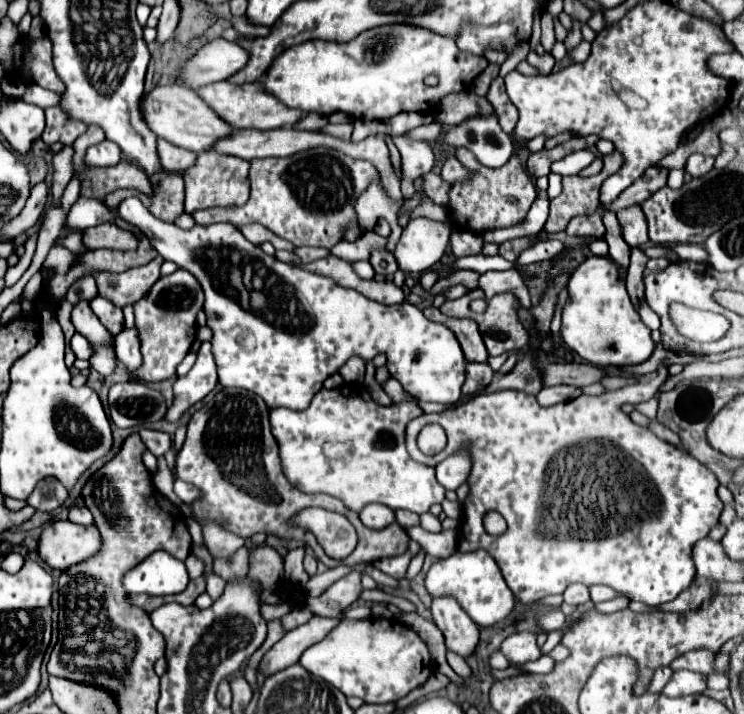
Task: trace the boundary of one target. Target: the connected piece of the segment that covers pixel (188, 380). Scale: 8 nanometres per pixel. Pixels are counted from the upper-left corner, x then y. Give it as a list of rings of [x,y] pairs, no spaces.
[[[205,341],[201,343],[201,349],[197,351],[197,361],[193,365],[193,369],[185,375],[179,377],[173,385],[175,391],[175,401],[169,407],[165,421],[169,423],[177,423],[183,415],[185,409],[189,409],[193,403],[201,401],[201,397],[205,397],[207,393],[211,393],[217,385],[217,365],[213,361],[213,353],[211,353],[211,343]]]

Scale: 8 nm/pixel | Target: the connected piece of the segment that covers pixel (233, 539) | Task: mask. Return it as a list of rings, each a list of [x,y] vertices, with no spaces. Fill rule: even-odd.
[[[213,523],[203,525],[203,537],[205,537],[205,545],[213,557],[231,557],[243,545],[241,537],[237,537]]]

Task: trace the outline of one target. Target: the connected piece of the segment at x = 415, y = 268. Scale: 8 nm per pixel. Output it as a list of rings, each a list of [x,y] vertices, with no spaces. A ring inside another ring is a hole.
[[[411,219],[395,247],[395,259],[405,275],[421,275],[445,253],[451,225],[431,219]]]

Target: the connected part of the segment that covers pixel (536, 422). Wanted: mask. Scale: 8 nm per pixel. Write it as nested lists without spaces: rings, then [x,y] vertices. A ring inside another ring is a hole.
[[[617,389],[617,391],[607,391],[607,393],[599,395],[599,397],[581,395],[581,397],[573,399],[573,401],[567,401],[567,403],[557,403],[557,405],[551,405],[551,407],[539,407],[539,403],[537,403],[537,399],[533,395],[527,395],[527,393],[521,393],[521,391],[497,391],[497,393],[483,393],[483,395],[471,397],[467,403],[461,403],[455,409],[449,409],[449,411],[439,413],[439,415],[425,415],[423,413],[421,417],[413,419],[407,425],[407,431],[405,431],[407,439],[405,441],[407,441],[409,455],[415,461],[425,463],[429,467],[435,467],[439,461],[443,461],[445,457],[457,453],[459,449],[469,449],[473,469],[471,469],[471,475],[469,475],[467,483],[469,483],[471,491],[469,491],[465,503],[463,503],[465,515],[463,515],[463,527],[459,529],[459,551],[485,549],[487,553],[491,553],[491,557],[497,561],[509,589],[513,591],[513,595],[521,603],[531,603],[531,601],[537,601],[537,599],[543,599],[543,597],[549,597],[549,595],[563,593],[571,583],[583,583],[587,587],[591,587],[595,583],[601,583],[601,585],[613,587],[619,593],[625,593],[631,601],[641,601],[645,605],[657,607],[657,605],[673,601],[683,589],[687,589],[691,585],[691,581],[695,577],[695,565],[693,565],[693,559],[691,559],[691,549],[699,539],[709,535],[711,527],[719,521],[719,515],[723,511],[723,501],[717,495],[719,481],[695,457],[683,453],[681,449],[669,445],[667,441],[659,439],[651,429],[635,425],[631,421],[631,417],[625,415],[619,409],[621,403],[617,403],[617,401],[621,397],[623,397],[621,389]],[[429,423],[439,423],[447,431],[447,437],[449,437],[447,447],[437,455],[423,455],[419,451],[419,447],[417,447],[417,435]],[[487,511],[499,511],[505,517],[507,531],[503,533],[503,537],[489,537],[489,533],[483,529],[483,517],[485,517]]]

